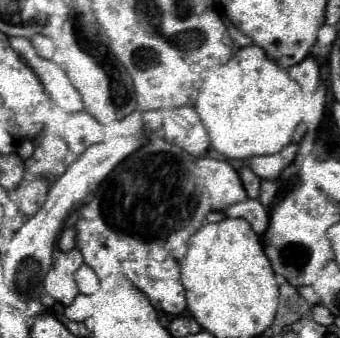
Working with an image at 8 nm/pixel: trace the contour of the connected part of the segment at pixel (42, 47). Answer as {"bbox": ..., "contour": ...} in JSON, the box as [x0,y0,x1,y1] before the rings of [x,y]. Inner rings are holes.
{"bbox":[30,35,54,59],"contour":[[[34,35],[30,41],[32,41],[32,45],[36,47],[36,51],[38,51],[40,57],[52,59],[52,55],[54,55],[54,45],[52,45],[52,41],[50,41],[48,37],[44,37],[44,35]]]}

